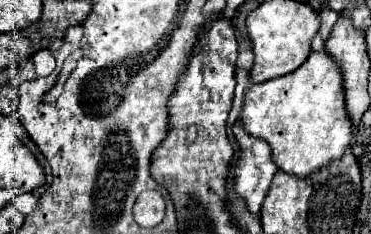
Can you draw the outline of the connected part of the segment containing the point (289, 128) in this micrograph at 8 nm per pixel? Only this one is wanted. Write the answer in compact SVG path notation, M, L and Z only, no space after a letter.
M311 51L307 61L291 75L271 79L259 85L253 83L245 93L245 103L239 121L249 131L249 135L265 139L273 149L273 161L277 163L277 167L295 177L307 177L313 171L321 169L323 165L331 163L333 159L339 159L349 147L353 137L353 123L349 121L345 109L343 73L327 51Z

